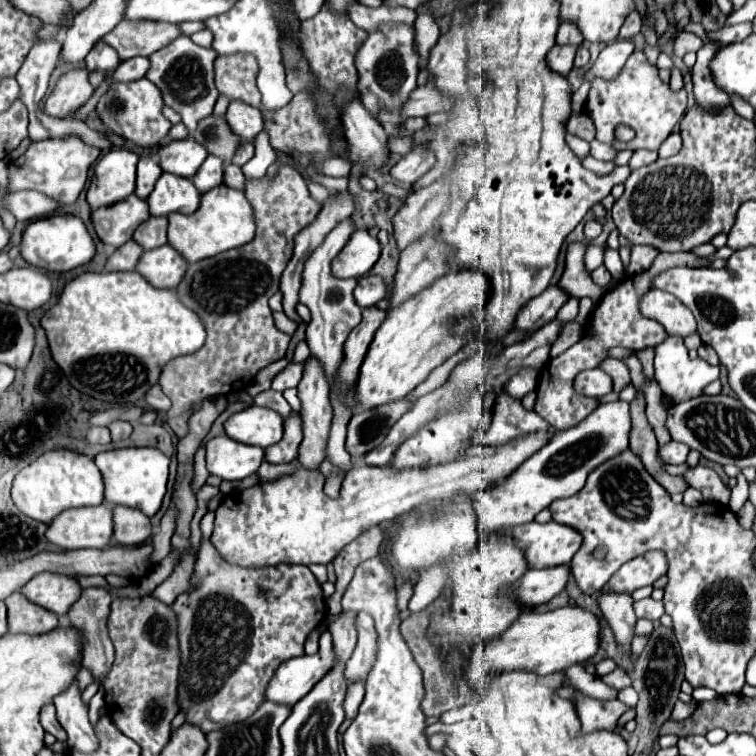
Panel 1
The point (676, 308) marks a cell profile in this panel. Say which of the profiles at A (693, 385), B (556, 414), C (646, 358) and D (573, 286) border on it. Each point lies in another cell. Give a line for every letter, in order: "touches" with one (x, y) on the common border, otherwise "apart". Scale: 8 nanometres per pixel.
A: touches (676, 335)
B: touches (650, 317)
C: apart
D: apart

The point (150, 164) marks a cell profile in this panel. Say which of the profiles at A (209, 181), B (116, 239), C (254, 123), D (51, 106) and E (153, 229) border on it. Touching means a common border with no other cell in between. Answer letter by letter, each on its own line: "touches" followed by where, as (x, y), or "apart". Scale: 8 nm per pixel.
A: apart
B: touches (139, 196)
C: apart
D: apart
E: apart

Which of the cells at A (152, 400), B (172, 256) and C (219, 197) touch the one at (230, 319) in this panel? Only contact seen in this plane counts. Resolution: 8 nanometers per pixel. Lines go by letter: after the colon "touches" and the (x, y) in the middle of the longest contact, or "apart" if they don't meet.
A: touches (166, 396)
B: touches (183, 276)
C: touches (243, 244)

